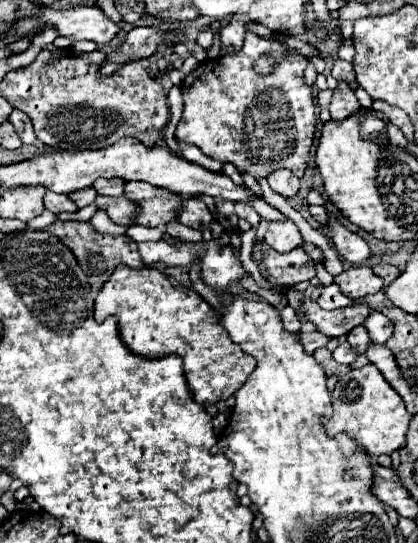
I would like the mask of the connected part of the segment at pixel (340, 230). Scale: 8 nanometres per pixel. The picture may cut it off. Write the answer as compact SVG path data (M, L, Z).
M330 217L330 225L328 227L330 227L330 239L332 239L338 255L344 257L348 263L360 265L360 263L364 263L370 257L370 247L360 235L348 231L342 223L338 223L332 217Z

